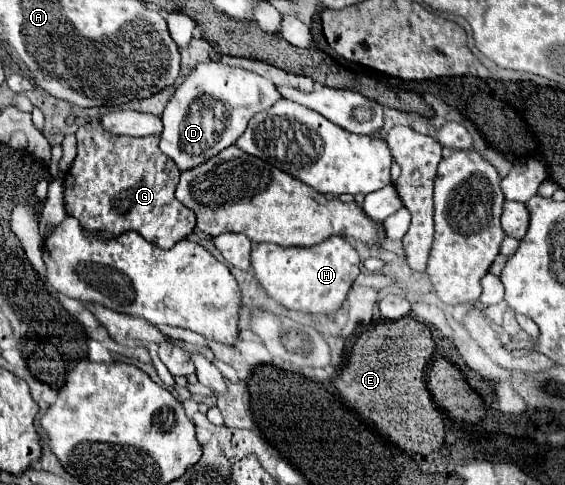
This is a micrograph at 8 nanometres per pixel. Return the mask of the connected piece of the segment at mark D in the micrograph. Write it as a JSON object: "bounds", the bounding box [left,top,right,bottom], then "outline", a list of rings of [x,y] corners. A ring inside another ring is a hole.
{"bounds":[160,61,282,171],"outline":[[[220,61],[200,63],[176,89],[162,113],[164,131],[160,137],[160,149],[178,165],[180,171],[192,169],[234,145],[252,115],[272,107],[280,97],[282,95],[276,91],[272,81],[252,71],[228,67]]]}

